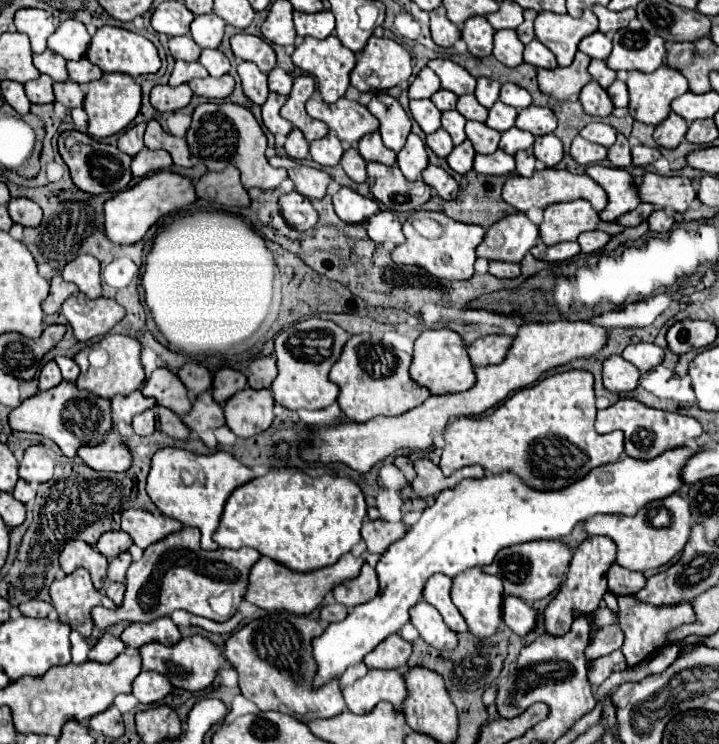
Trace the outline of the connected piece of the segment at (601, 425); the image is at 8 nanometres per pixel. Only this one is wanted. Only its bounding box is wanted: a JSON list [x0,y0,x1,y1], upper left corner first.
[595,399,703,459]

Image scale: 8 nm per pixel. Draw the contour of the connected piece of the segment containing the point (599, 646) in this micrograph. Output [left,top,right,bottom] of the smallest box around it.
[585,627,623,659]

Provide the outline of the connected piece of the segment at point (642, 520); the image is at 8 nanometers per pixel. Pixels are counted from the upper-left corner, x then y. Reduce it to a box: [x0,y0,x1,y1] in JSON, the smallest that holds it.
[585,495,691,571]

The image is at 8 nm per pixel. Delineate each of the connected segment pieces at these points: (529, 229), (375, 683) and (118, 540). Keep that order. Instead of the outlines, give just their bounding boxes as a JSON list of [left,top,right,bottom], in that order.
[[475,213,537,263],[343,669,407,715],[95,531,133,559]]

